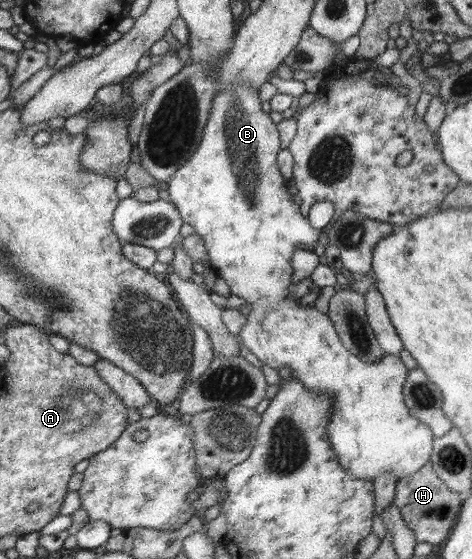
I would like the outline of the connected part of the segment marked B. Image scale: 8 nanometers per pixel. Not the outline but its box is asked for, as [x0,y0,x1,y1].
[167,82,435,481]

